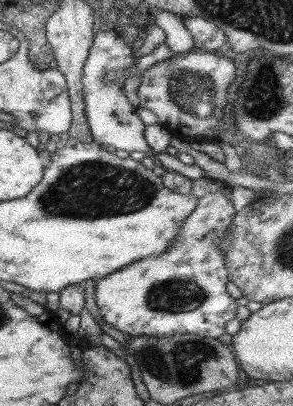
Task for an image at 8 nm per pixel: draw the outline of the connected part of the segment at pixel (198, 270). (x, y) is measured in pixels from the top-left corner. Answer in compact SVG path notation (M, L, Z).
M220 190L208 192L198 198L198 206L186 217L182 228L178 230L176 240L158 257L146 257L118 270L118 272L96 279L96 305L106 323L129 334L132 337L142 335L172 337L177 334L193 334L206 338L219 338L226 333L224 328L231 319L235 318L238 304L226 290L229 281L224 265L225 257L219 250L220 238L228 229L236 211L232 203Z

